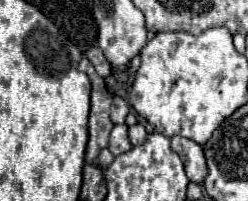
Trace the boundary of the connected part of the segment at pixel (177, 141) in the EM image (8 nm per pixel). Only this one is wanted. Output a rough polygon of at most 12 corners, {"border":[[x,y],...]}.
{"border":[[174,135],[172,149],[180,155],[188,179],[200,185],[206,177],[202,147]]}

